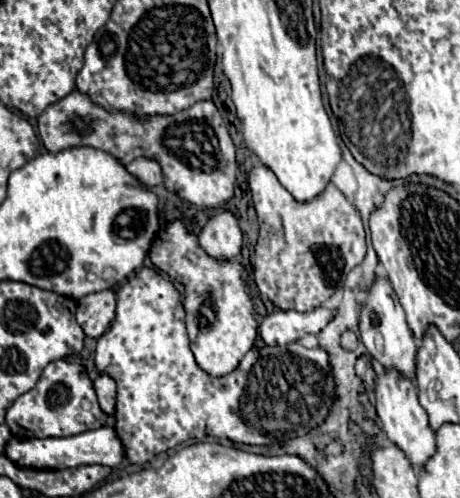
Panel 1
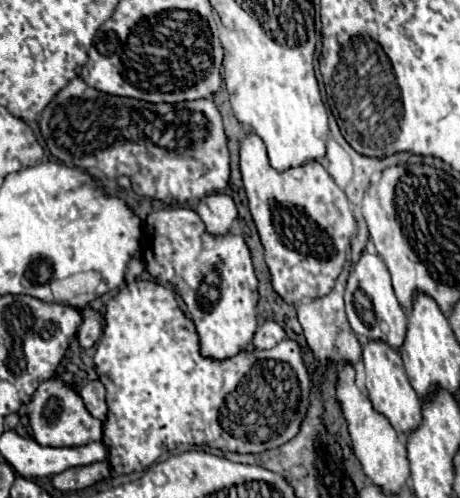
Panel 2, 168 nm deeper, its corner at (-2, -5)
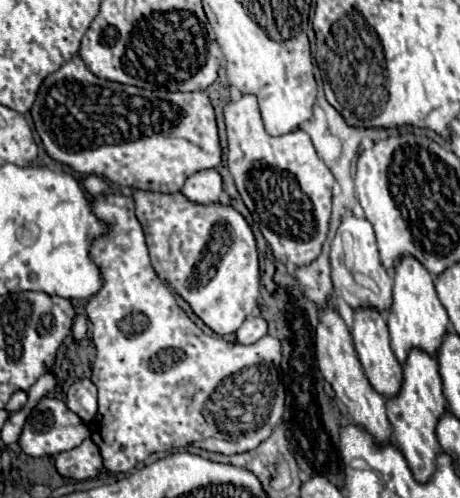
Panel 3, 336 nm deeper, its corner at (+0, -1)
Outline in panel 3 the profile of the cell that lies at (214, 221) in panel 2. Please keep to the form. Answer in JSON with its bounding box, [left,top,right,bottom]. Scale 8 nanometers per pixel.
[182,170,224,206]

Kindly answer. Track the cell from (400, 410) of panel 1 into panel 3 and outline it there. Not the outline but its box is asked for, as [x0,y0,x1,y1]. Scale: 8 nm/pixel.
[352,308,404,398]

